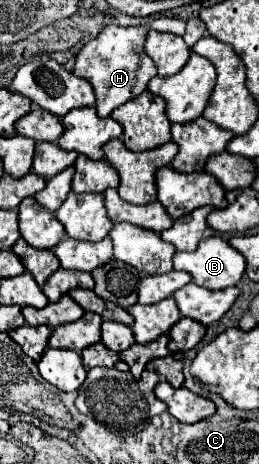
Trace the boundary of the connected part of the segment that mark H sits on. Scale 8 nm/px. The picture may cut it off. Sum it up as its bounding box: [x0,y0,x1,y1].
[74,18,184,118]

